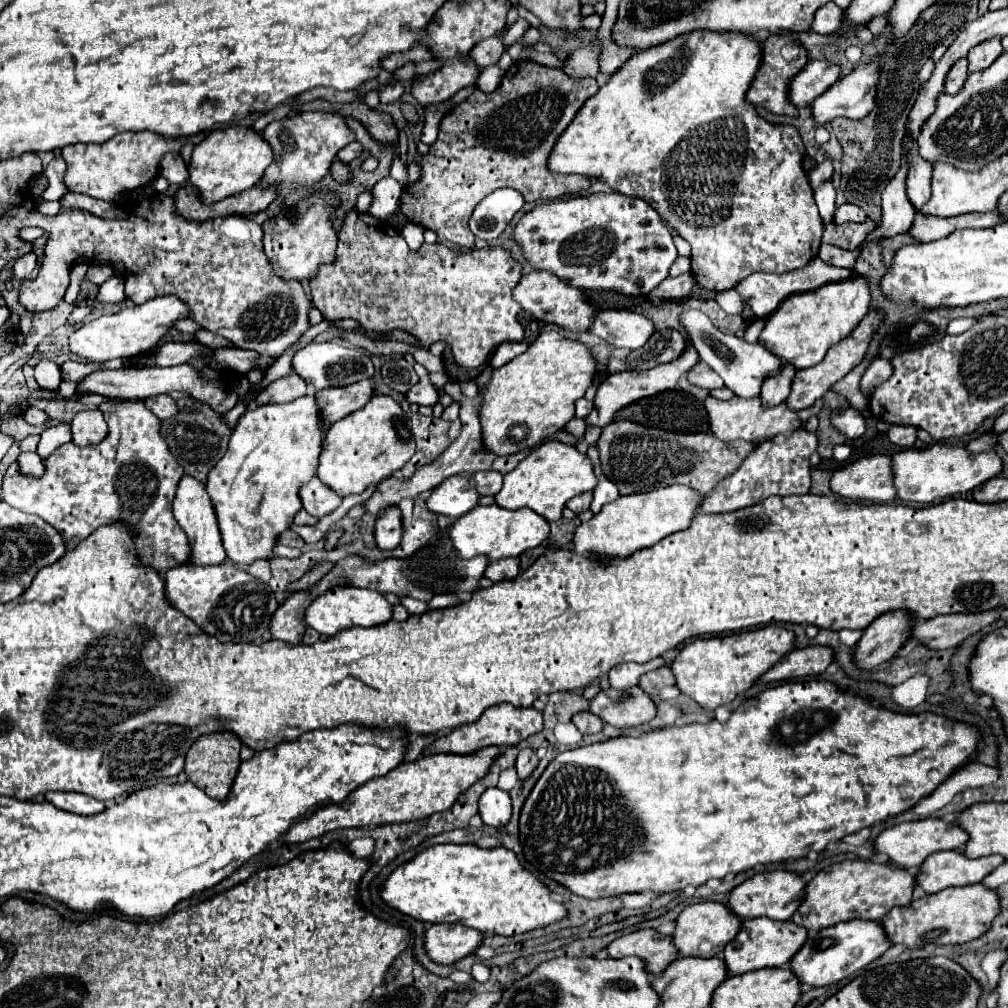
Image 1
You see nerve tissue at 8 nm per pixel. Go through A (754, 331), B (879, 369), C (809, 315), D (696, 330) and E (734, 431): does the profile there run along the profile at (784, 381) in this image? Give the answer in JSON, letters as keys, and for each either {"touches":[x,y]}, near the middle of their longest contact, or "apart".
{"A":"apart","B":"apart","C":{"touches":[791,364]},"D":{"touches":[761,386]},"E":{"touches":[769,405]}}

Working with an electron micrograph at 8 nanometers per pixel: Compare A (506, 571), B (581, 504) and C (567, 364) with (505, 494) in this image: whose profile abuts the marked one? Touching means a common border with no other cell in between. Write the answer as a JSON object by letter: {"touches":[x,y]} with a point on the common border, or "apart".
{"A":"apart","B":{"touches":[578,494]},"C":{"touches":[541,442]}}

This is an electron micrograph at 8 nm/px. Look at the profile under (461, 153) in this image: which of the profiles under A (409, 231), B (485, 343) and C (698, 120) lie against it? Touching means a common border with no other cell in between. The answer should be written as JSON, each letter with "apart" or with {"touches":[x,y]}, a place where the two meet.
{"A":{"touches":[417,224]},"B":{"touches":[455,246]},"C":{"touches":[560,136]}}

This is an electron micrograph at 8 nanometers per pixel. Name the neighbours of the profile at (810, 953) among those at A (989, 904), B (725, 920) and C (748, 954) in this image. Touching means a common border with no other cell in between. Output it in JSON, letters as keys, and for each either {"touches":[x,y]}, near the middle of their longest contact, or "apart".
{"A":{"touches":[886,932]},"B":"apart","C":{"touches":[800,949]}}

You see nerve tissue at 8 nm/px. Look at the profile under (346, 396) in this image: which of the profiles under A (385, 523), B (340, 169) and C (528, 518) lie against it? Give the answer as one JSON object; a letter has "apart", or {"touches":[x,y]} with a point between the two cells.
{"A":"apart","B":"apart","C":"apart"}

